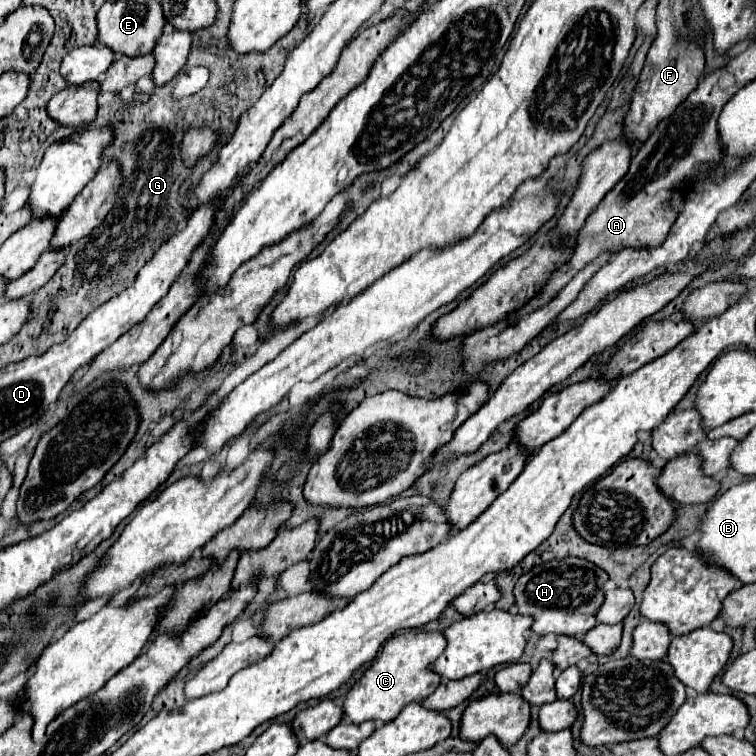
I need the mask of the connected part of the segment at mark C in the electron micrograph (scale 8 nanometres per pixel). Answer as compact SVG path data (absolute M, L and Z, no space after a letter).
M403 632L389 638L377 660L347 692L343 700L343 718L353 724L367 720L391 722L407 704L427 698L441 682L441 678L429 670L429 662L433 662L443 648L445 636L441 632Z

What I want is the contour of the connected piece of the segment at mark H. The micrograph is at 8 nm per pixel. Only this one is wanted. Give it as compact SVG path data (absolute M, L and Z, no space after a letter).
M581 558L551 560L541 566L535 566L517 580L513 590L515 604L521 616L533 618L531 632L535 632L537 636L565 634L579 638L597 624L593 614L597 612L597 606L601 606L603 584L607 580L609 576L601 568Z

